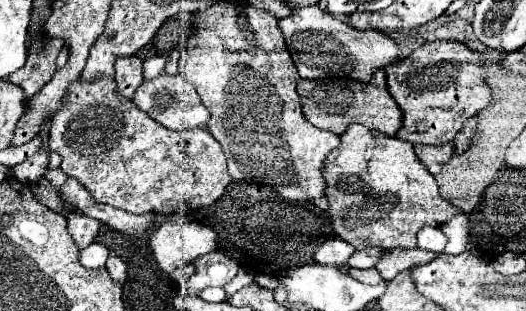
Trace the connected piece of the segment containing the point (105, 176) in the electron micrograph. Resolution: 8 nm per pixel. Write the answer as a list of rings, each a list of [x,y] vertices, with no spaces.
[[[111,77],[95,79],[95,83],[85,83],[79,79],[69,87],[65,105],[49,123],[49,147],[61,155],[61,169],[75,177],[97,203],[107,203],[135,215],[187,215],[213,205],[231,183],[223,149],[207,129],[167,131],[167,127],[155,123],[147,113],[139,111],[131,99],[123,99]]]

